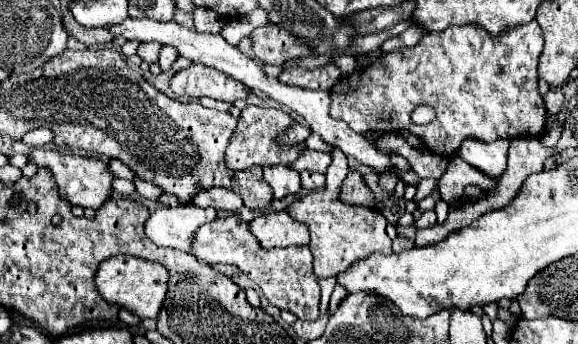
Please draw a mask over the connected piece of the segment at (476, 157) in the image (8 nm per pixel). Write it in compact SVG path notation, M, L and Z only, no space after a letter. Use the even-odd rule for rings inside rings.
M466 140L462 144L462 160L486 174L488 178L498 178L506 170L508 140L496 140L492 144L480 144L476 140Z

